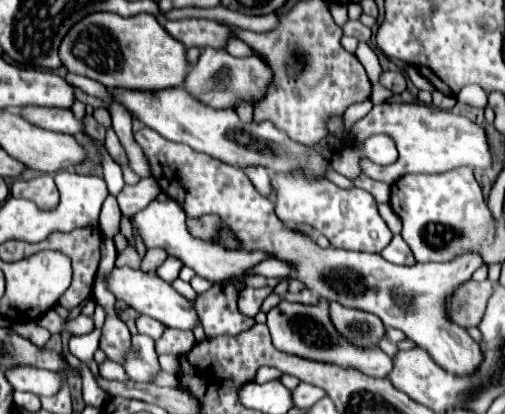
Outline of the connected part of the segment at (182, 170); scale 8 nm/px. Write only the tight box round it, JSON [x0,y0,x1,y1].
[134,128,484,376]

